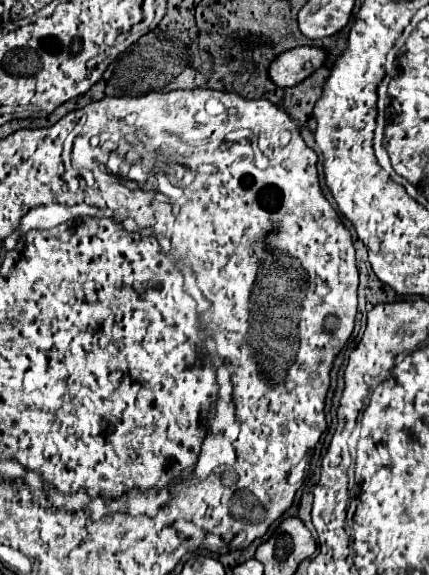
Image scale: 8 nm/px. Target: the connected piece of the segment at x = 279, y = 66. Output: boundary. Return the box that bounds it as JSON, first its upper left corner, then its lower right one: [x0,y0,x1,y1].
[270,47,328,87]

